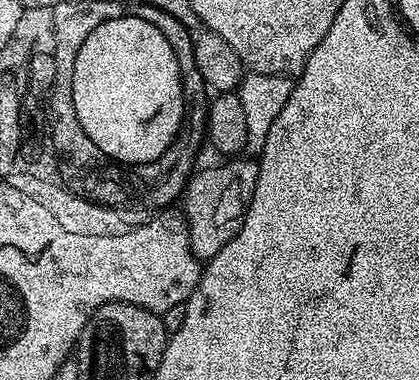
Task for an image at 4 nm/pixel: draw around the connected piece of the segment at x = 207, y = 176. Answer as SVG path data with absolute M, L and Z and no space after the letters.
M236 156L225 162L228 162L225 166L212 166L209 170L197 169L183 199L182 214L188 224L188 239L193 252L201 260L212 258L230 244L246 216L258 180L259 161L248 156Z

